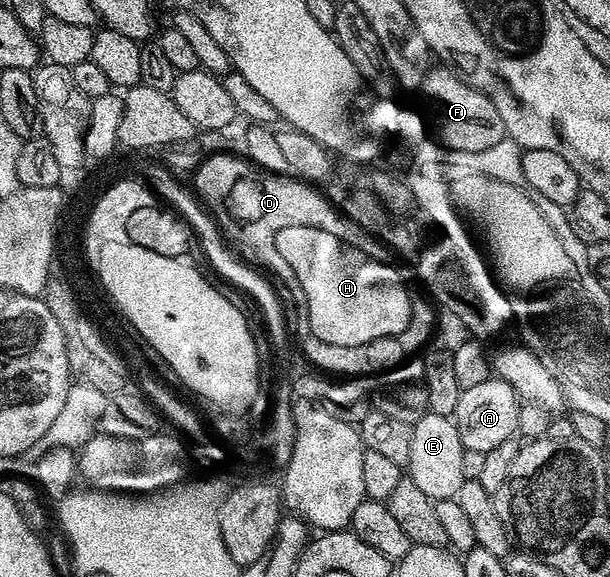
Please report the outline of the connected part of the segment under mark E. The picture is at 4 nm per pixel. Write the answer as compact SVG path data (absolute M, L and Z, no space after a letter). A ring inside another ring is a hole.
M426 411L418 421L412 422L411 459L407 466L407 476L419 486L419 491L434 503L456 498L459 487L463 487L463 455L465 448L459 443L459 431L452 417L435 415Z

